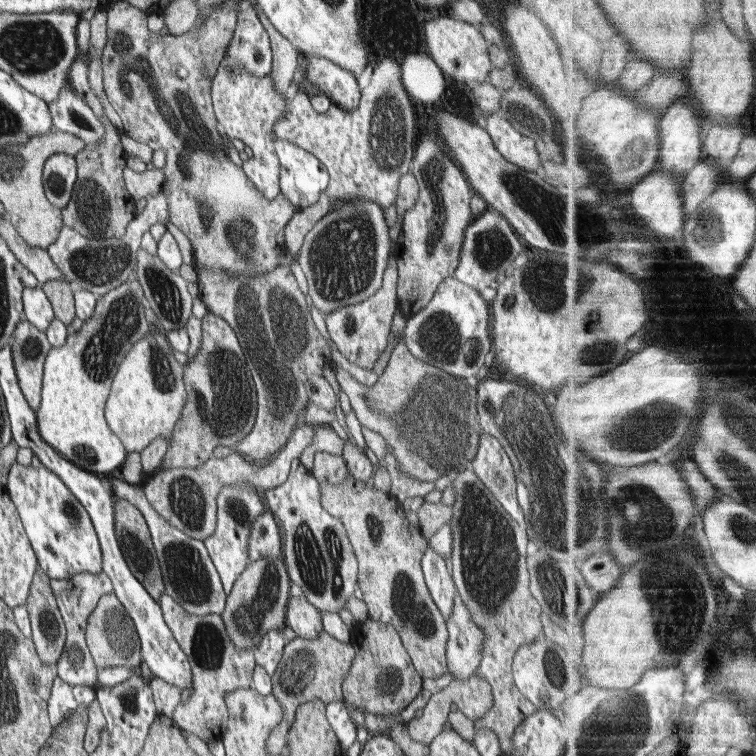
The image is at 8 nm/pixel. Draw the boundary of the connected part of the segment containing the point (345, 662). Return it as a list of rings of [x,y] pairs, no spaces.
[[[324,630],[315,639],[303,639],[296,636],[290,642],[288,641],[280,664],[271,676],[272,694],[284,711],[282,722],[274,727],[267,740],[267,749],[271,755],[286,753],[287,736],[295,721],[297,708],[303,702],[308,702],[312,697],[319,697],[325,706],[330,702],[344,701],[342,683],[349,675],[357,653],[358,650],[352,643],[340,642]]]

